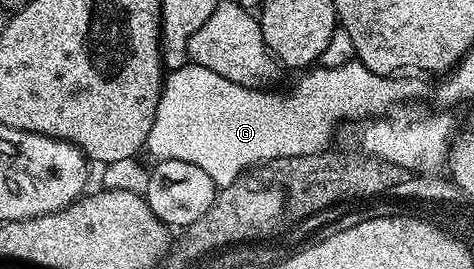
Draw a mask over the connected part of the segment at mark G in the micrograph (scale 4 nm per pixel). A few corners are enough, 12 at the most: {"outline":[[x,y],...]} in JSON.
{"outline":[[349,59],[287,93],[187,63],[145,148],[215,186],[422,97]]}

